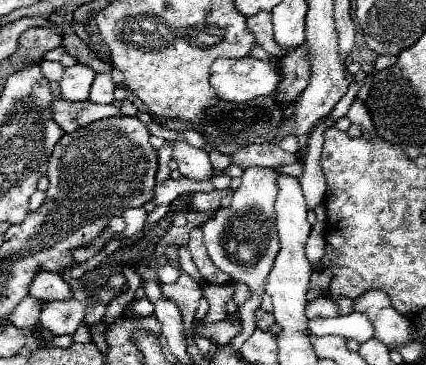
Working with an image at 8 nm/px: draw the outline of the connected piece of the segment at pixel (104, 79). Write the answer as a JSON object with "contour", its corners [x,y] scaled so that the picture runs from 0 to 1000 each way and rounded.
{"contour":[[[225,203],[207,274],[221,285],[258,285],[268,274],[268,241],[272,230],[263,225],[258,203]]]}

